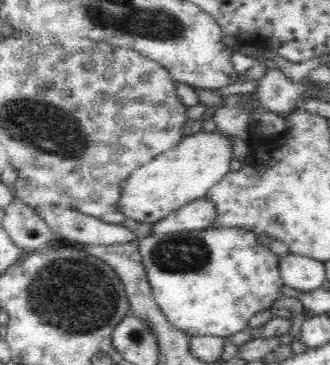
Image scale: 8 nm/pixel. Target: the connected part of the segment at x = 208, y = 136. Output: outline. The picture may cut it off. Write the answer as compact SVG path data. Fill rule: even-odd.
M220 130L200 131L184 136L173 149L140 165L130 173L120 193L121 213L140 224L154 224L182 205L204 197L208 189L230 171L230 161L234 157L230 137Z

